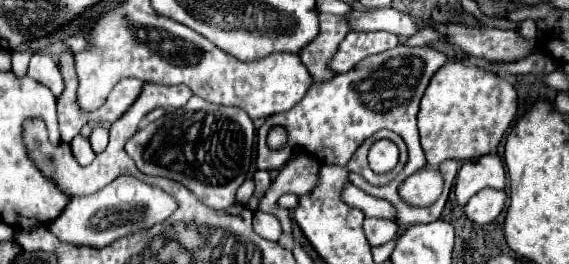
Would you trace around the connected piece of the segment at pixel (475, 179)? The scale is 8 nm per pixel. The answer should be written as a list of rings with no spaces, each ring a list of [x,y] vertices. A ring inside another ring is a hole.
[[[488,154],[462,164],[456,176],[454,192],[456,192],[458,204],[466,206],[466,202],[482,188],[504,190],[504,186],[506,186],[504,164],[496,154]]]

